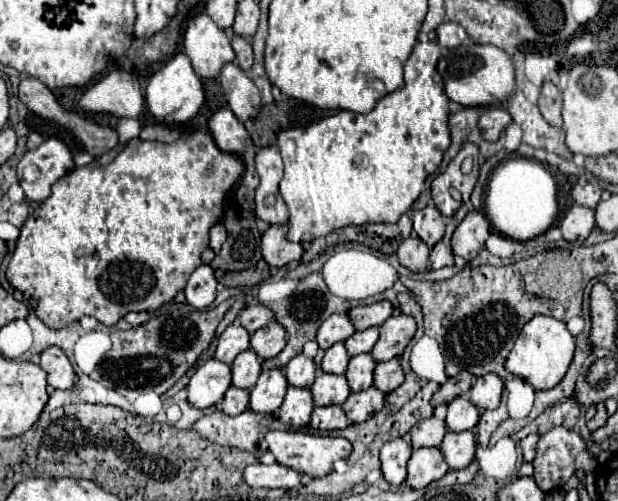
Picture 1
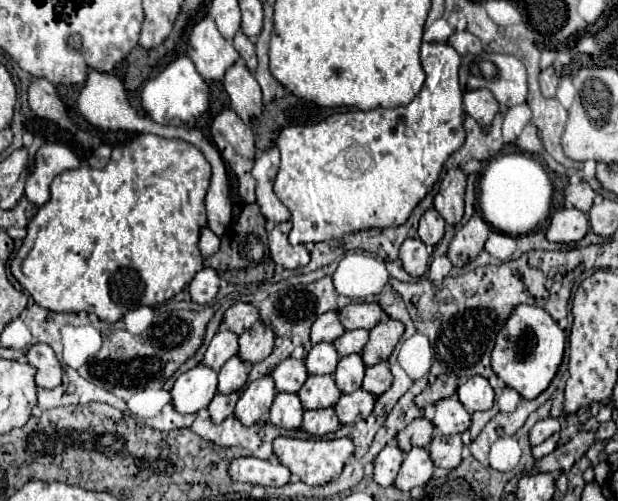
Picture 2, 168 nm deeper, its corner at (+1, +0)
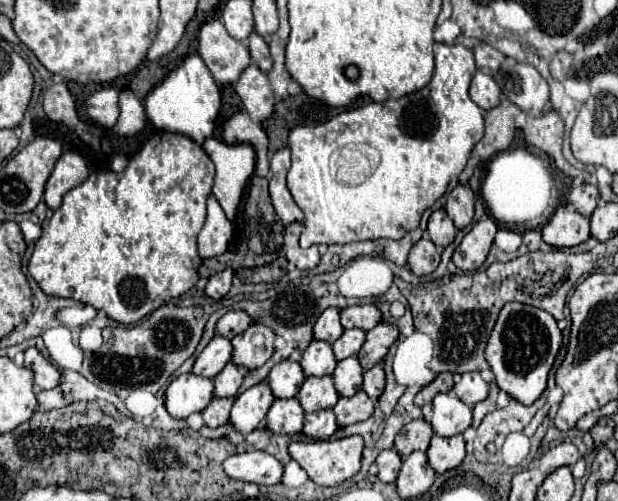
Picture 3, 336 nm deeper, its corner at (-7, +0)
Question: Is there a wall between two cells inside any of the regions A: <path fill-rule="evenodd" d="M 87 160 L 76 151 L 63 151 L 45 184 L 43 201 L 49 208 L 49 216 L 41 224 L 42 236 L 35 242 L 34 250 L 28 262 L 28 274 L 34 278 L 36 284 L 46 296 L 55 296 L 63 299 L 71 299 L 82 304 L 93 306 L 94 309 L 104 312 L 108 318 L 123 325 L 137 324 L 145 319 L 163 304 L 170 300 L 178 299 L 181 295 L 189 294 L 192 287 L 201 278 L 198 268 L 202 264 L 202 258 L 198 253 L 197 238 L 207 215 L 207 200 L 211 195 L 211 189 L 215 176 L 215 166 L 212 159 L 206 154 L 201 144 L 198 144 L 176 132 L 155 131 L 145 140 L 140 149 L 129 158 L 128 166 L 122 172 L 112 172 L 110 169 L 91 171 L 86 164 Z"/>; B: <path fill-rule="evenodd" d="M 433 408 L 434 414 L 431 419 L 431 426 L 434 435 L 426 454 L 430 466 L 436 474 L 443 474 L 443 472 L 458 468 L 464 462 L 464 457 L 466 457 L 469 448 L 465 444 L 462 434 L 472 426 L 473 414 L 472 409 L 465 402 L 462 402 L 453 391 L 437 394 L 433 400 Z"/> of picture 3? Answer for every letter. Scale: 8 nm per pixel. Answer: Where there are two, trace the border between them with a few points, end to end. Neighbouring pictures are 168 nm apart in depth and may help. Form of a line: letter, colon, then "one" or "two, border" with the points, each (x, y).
A: two, border (90, 172), (82, 181), (74, 185), (61, 198), (60, 204), (50, 212)
B: two, border (434, 433), (446, 437), (457, 433), (461, 435)

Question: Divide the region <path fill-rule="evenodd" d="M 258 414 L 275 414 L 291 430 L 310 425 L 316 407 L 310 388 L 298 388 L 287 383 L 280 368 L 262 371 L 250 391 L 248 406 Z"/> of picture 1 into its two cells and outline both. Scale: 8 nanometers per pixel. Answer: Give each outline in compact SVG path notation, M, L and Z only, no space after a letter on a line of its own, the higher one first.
M282 369L262 371L257 384L250 391L248 407L258 414L276 414L288 389L289 383Z
M289 385L285 398L276 417L291 430L310 425L311 414L315 408L310 388L298 388Z

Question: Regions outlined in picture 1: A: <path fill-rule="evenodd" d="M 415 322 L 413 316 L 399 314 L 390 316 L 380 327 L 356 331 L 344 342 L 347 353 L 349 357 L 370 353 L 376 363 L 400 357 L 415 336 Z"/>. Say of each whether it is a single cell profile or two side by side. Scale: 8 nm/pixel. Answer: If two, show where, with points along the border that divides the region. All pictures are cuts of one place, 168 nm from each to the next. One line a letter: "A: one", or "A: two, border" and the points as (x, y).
A: two, border (380, 327), (379, 335), (370, 353)

